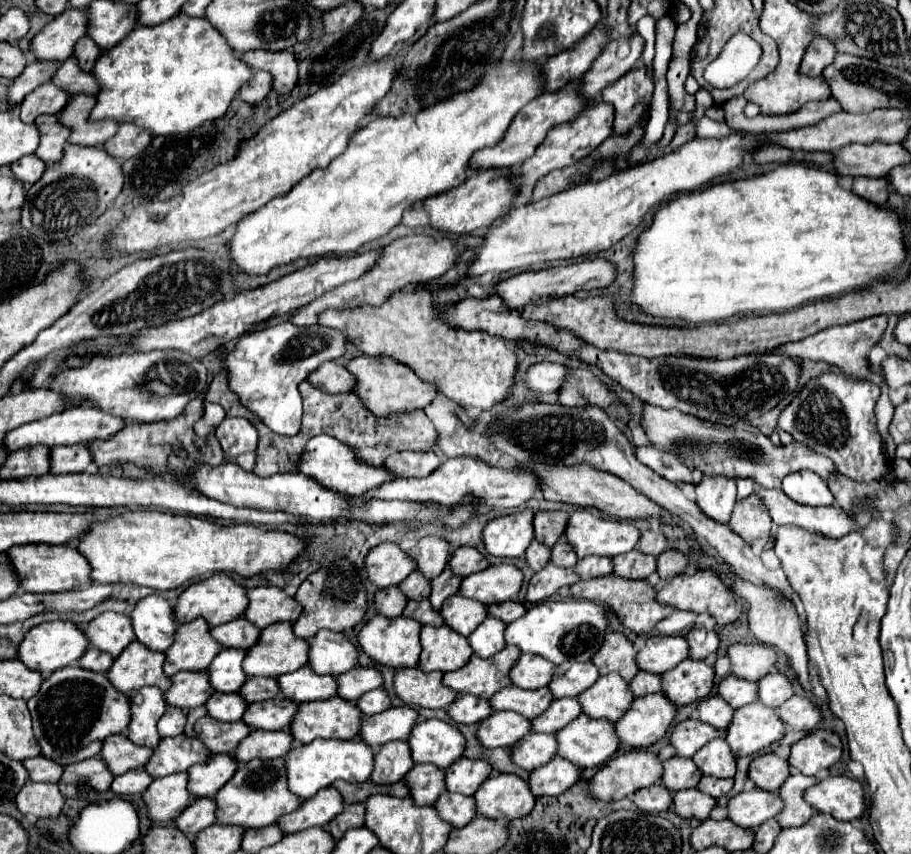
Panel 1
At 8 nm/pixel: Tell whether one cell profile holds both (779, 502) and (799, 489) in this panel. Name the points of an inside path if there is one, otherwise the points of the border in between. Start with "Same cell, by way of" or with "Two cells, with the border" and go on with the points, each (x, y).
Two cells, with the border (781, 488), (787, 497), (790, 497), (797, 503), (801, 503), (801, 505), (811, 507), (835, 505)

